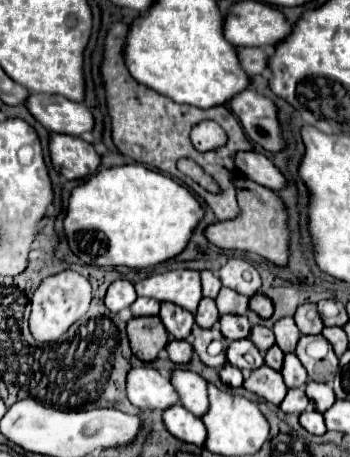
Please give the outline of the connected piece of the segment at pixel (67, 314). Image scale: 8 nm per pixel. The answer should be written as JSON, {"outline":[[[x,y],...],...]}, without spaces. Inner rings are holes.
{"outline":[[[62,270],[42,280],[32,296],[32,314],[30,314],[30,330],[34,338],[40,342],[52,342],[60,338],[78,318],[82,318],[92,300],[92,284],[88,278],[74,270]]]}

